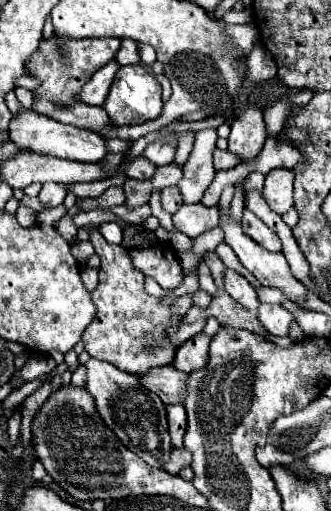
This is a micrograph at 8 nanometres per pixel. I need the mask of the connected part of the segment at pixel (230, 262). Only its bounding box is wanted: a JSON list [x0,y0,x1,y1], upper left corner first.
[215,242,260,289]

